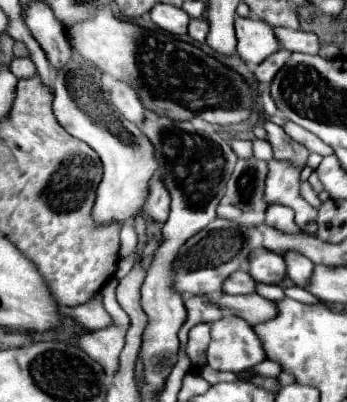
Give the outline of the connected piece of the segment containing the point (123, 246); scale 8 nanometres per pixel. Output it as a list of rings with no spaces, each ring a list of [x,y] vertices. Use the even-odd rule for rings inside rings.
[[[124,224],[120,232],[120,258],[128,258],[134,252],[136,242],[138,242],[138,236],[134,228],[130,224]]]

